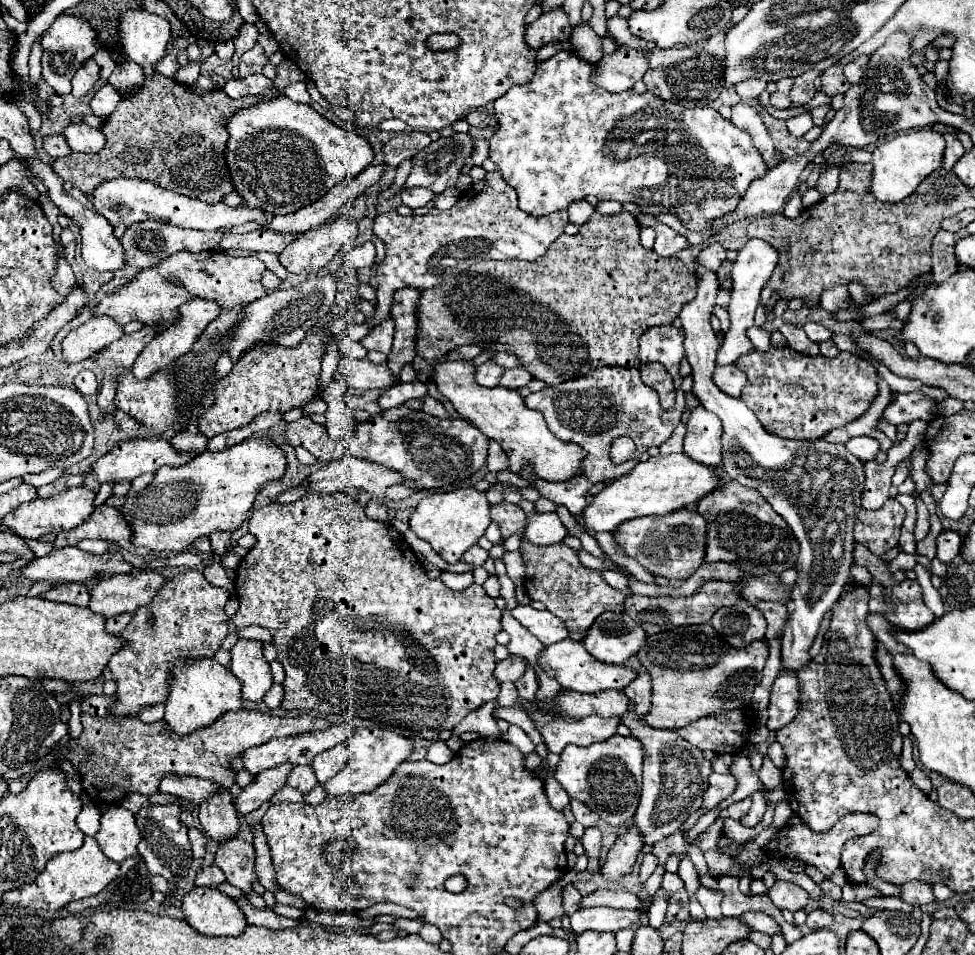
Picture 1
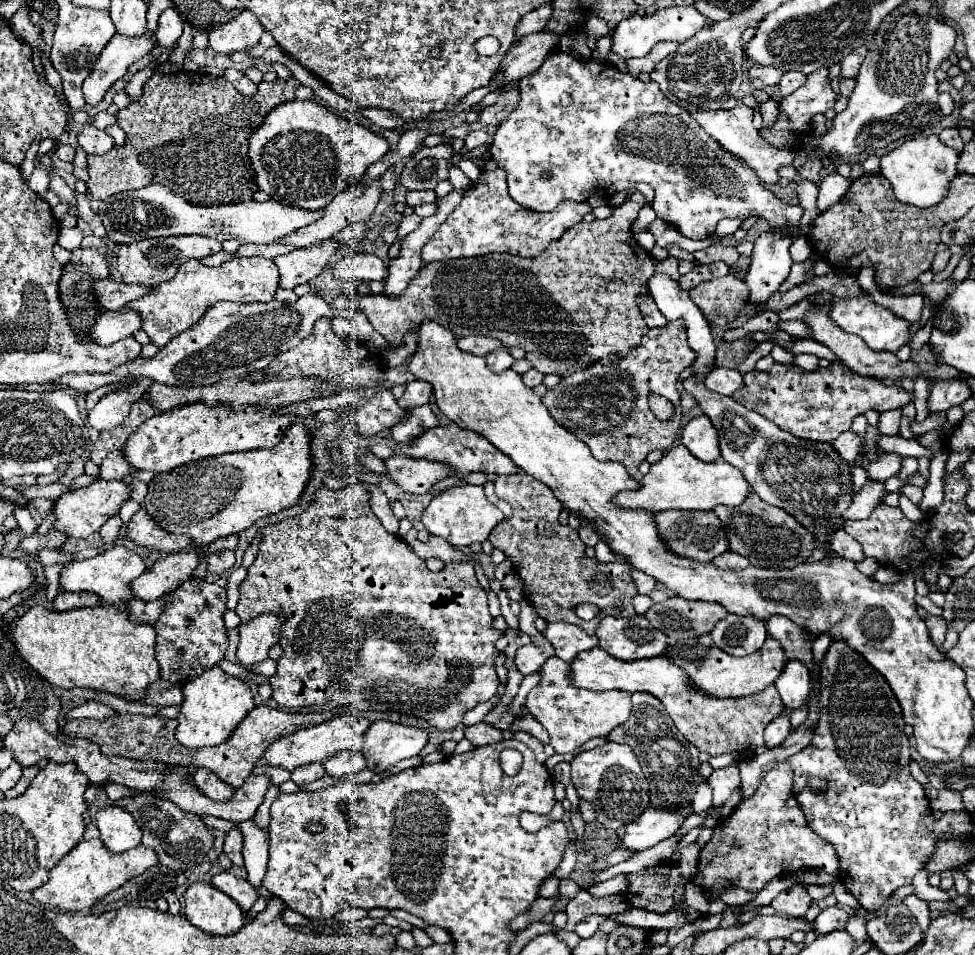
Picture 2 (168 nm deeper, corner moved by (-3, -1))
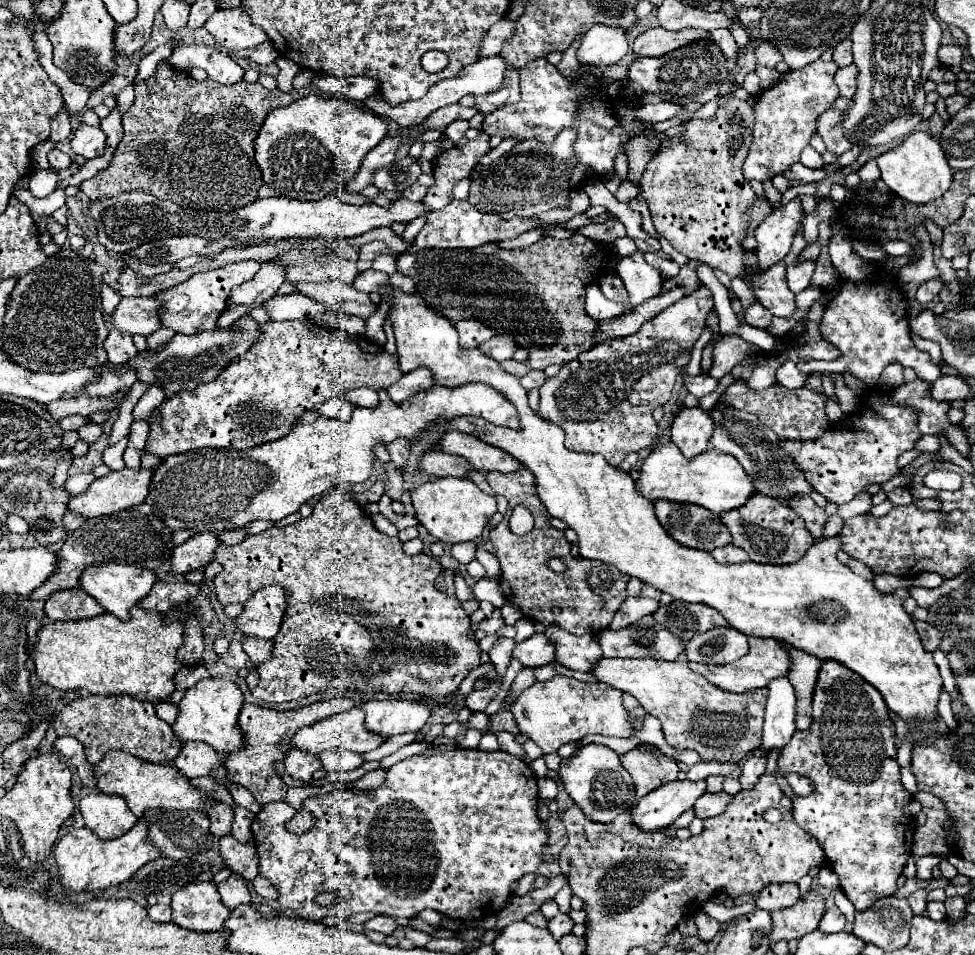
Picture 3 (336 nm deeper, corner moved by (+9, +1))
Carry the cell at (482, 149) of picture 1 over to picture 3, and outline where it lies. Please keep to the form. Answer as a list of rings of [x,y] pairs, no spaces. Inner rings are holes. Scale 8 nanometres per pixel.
[[[452,121],[452,123],[448,125],[448,129],[444,131],[444,135],[456,143],[456,141],[460,141],[460,139],[464,137],[464,133],[466,133],[468,129],[470,129],[470,127],[468,127],[466,121]]]

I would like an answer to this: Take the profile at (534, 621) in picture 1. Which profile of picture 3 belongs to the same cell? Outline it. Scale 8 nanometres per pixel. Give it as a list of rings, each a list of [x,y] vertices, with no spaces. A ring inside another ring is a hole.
[[[546,629],[548,637],[552,637],[556,645],[556,661],[568,669],[590,673],[596,663],[602,659],[602,649],[598,637],[592,633],[586,635],[572,635],[564,629]]]

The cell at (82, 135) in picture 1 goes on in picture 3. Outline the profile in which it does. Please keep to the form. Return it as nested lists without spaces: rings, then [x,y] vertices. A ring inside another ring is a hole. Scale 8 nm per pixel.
[[[80,123],[72,135],[72,151],[86,159],[94,159],[104,155],[106,149],[106,135],[100,127],[90,127]]]

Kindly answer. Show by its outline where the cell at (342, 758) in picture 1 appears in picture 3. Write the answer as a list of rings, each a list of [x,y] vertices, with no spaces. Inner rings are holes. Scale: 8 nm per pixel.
[[[328,749],[320,753],[320,761],[326,771],[352,771],[364,763],[364,757],[348,749]]]

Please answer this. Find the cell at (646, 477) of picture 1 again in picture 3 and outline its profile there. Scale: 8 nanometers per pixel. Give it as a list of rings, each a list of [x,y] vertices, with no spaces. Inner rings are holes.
[[[672,441],[652,449],[652,453],[642,463],[640,479],[636,481],[636,485],[638,491],[648,499],[688,501],[702,505],[716,515],[742,507],[756,493],[752,479],[744,473],[736,457],[718,449],[708,449],[694,459],[686,459]]]

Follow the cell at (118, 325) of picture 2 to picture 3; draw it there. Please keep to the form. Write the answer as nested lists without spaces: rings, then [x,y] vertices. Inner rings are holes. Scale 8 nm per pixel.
[[[122,297],[118,309],[112,313],[112,327],[116,327],[118,331],[126,331],[126,333],[138,333],[138,335],[150,335],[154,331],[158,331],[160,325],[160,303],[156,301],[156,297]]]

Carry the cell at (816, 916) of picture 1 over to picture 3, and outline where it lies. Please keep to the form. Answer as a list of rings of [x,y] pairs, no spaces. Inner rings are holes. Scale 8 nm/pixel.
[[[832,907],[832,909],[828,909],[828,911],[824,913],[824,917],[822,917],[818,929],[824,931],[824,933],[838,933],[838,931],[844,929],[844,925],[846,925],[844,915],[840,913],[838,907]]]

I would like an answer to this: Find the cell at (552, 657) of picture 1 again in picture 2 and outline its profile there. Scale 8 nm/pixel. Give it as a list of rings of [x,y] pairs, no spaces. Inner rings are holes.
[[[594,647],[592,651],[582,651],[580,655],[576,655],[576,659],[570,661],[568,681],[574,687],[584,687],[594,691],[608,691],[608,689],[620,689],[628,693],[648,691],[662,701],[676,729],[692,745],[710,755],[728,753],[738,761],[752,757],[756,749],[764,745],[762,733],[766,725],[782,711],[782,699],[774,685],[766,687],[760,695],[750,695],[744,699],[712,699],[708,695],[692,691],[692,687],[688,687],[688,677],[684,675],[684,671],[680,671],[680,667],[676,667],[670,659],[654,657],[654,659],[624,663],[620,659],[612,659],[600,647]]]

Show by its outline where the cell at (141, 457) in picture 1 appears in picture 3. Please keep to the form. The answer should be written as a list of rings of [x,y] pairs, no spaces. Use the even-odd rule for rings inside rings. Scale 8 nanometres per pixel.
[[[308,319],[268,321],[260,325],[260,339],[252,343],[250,351],[230,361],[214,381],[202,383],[192,391],[180,391],[158,407],[162,411],[162,421],[150,427],[146,451],[168,457],[202,447],[248,449],[264,445],[288,435],[290,429],[300,423],[300,417],[314,411],[316,405],[356,387],[372,387],[376,391],[388,389],[402,375],[398,357],[386,353],[384,347],[366,337],[352,337],[344,329],[324,329]]]

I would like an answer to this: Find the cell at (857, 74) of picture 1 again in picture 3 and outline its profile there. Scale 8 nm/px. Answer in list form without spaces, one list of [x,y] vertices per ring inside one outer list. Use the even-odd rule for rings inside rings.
[[[844,39],[840,41],[840,45],[834,47],[834,61],[840,65],[840,67],[846,67],[846,65],[852,65],[852,41],[850,39]]]

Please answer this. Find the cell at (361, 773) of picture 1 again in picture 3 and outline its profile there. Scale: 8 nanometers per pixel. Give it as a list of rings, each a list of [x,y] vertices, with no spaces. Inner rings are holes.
[[[386,699],[362,703],[366,711],[366,725],[372,733],[382,737],[402,735],[406,731],[420,731],[430,717],[430,707],[424,701]]]

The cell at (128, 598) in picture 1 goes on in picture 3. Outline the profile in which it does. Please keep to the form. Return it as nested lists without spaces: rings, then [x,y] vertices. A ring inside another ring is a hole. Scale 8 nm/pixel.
[[[198,533],[184,545],[178,545],[172,555],[172,571],[188,573],[208,565],[214,559],[216,547],[220,545],[218,533]]]

